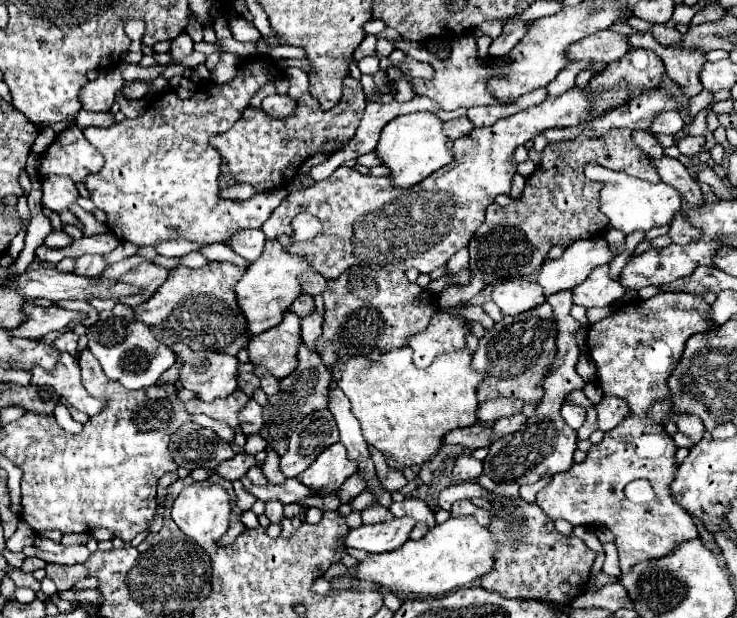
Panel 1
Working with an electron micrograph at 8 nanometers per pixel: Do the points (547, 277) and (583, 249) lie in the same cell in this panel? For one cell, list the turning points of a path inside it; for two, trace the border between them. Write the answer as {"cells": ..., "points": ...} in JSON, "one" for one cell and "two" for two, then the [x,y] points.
{"cells":"one","points":[[565,264]]}

